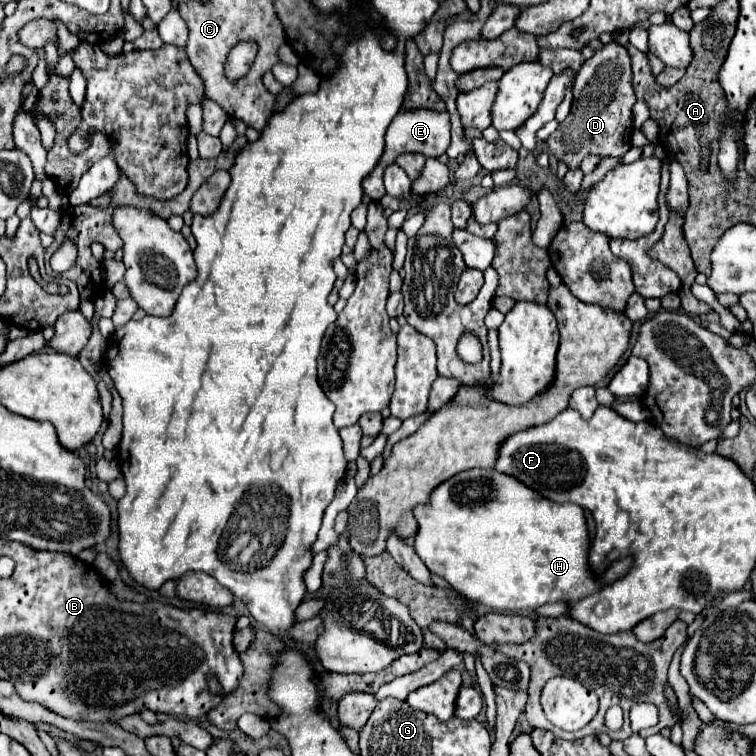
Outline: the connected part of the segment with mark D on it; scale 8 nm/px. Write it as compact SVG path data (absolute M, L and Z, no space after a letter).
M617 42L605 44L601 50L595 50L595 54L589 60L583 62L573 82L573 110L563 122L559 122L557 130L545 142L549 152L559 162L565 162L569 170L579 168L581 160L589 154L621 158L621 154L625 154L631 148L631 108L635 104L631 80L633 74L629 52Z

